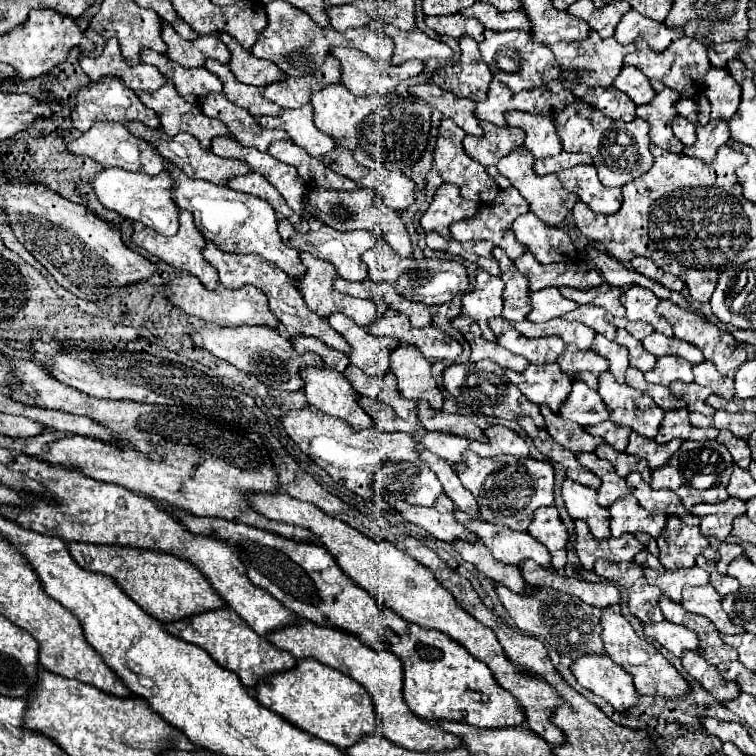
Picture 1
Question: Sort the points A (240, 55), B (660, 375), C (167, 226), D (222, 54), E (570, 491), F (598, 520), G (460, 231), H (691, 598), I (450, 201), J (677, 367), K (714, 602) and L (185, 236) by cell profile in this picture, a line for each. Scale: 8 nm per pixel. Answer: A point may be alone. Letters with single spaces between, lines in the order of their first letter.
A
B J
C
D
E F
G
H K
I
L

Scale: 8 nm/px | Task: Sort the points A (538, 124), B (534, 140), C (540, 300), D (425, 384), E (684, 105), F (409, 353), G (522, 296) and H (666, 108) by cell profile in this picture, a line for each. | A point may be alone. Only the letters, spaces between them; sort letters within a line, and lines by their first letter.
A B
C
D F
E
G
H

